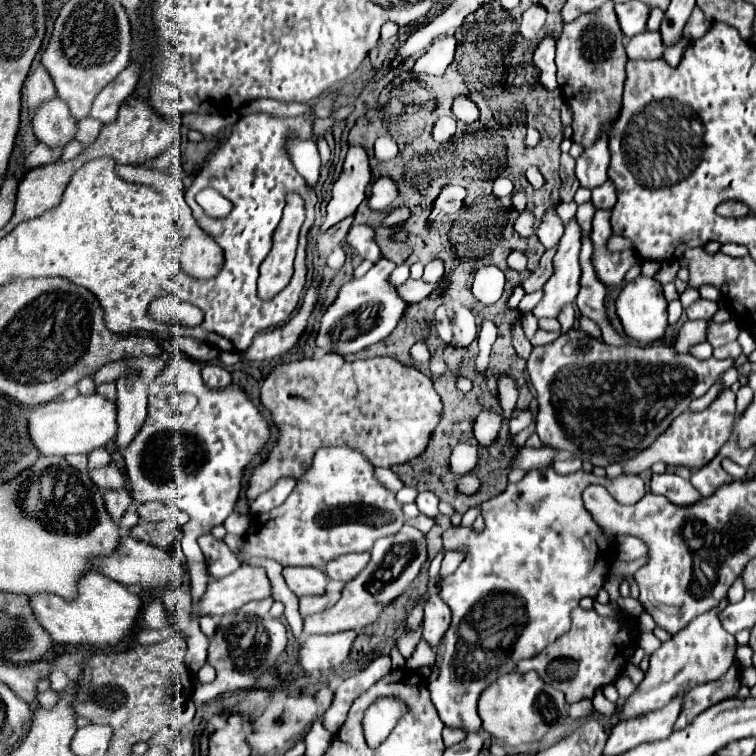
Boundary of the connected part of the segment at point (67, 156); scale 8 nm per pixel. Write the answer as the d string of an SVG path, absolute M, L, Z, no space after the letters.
M72 140L72 142L64 148L64 152L62 152L62 158L60 158L60 160L72 160L72 158L76 158L82 150L84 150L84 144L82 144L82 142L78 142L78 140Z

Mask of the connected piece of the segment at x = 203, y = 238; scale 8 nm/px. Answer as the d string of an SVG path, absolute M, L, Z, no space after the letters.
M186 222L180 264L194 278L212 278L223 267L223 252L198 224Z

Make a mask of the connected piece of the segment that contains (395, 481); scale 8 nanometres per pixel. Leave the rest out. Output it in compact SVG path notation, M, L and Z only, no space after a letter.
M376 468L376 478L386 486L386 488L392 488L394 492L398 492L398 490L402 490L404 488L404 482L392 472L392 470L386 470L386 468Z

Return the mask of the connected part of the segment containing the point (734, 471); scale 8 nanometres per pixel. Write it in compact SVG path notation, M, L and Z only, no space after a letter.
M724 459L722 467L732 476L733 479L740 480L746 476L746 470L731 460Z

